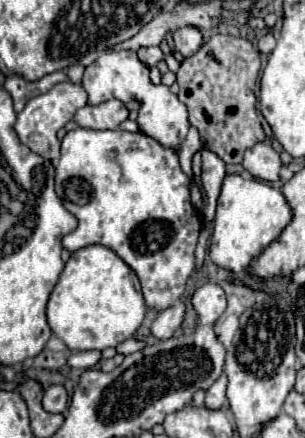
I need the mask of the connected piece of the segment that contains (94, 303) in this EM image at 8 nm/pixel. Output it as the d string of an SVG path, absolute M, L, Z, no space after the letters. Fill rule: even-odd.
M88 245L74 251L48 301L48 325L68 349L102 351L130 339L142 325L146 303L136 273L108 247Z

